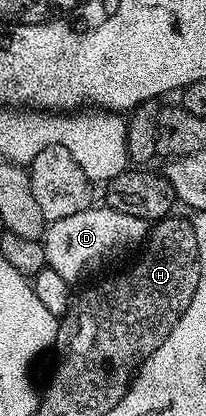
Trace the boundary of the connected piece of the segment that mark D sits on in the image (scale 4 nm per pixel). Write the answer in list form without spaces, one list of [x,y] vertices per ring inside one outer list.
[[[107,207],[78,211],[78,215],[58,219],[45,228],[42,240],[48,260],[47,268],[58,271],[62,279],[76,283],[79,277],[94,272],[103,261],[110,260],[115,253],[120,253],[131,245],[139,246],[149,232],[149,222],[138,219],[134,215],[122,215],[122,211],[114,211]]]

